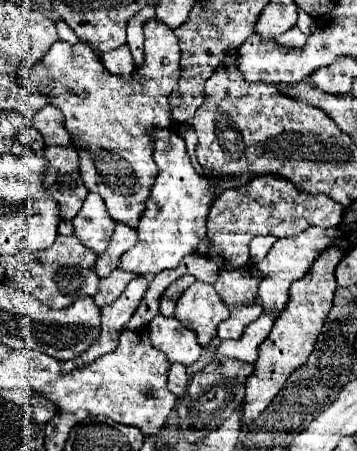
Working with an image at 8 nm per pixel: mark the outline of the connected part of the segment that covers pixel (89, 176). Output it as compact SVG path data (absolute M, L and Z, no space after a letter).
M149 20L149 22L145 24L145 64L143 64L143 68L135 70L133 76L129 76L129 78L109 74L109 72L103 68L101 60L93 54L93 50L91 50L87 44L83 44L83 42L81 42L81 44L75 44L75 46L73 46L73 44L67 44L67 42L55 42L55 44L51 46L51 50L47 52L47 56L45 56L45 64L37 64L37 66L33 66L33 68L29 68L29 70L27 70L27 68L19 70L19 80L21 80L21 84L25 84L25 86L37 86L37 88L49 84L49 88L51 88L51 96L49 96L49 98L51 98L53 106L61 108L61 112L65 114L65 128L69 130L69 134L71 134L75 146L77 146L77 152L79 152L79 158L81 158L81 178L83 178L87 190L89 190L89 192L95 192L95 194L99 194L99 196L103 198L103 202L105 202L105 206L107 206L107 212L109 212L109 216L111 216L115 222L127 224L127 226L131 226L131 228L137 228L139 218L141 218L141 214L143 214L143 210L145 210L145 202L147 202L147 198L149 198L149 190L151 190L151 186L153 186L153 182L155 182L155 176L157 176L157 166L155 166L155 160L153 160L153 138L149 136L149 130L151 130L151 128L157 128L157 126L161 126L161 128L171 128L171 106L169 106L169 96L171 96L171 90L175 90L177 80L179 80L179 44L177 44L177 38L175 38L173 30L171 30L169 26L165 26L163 22L157 22L157 20Z

